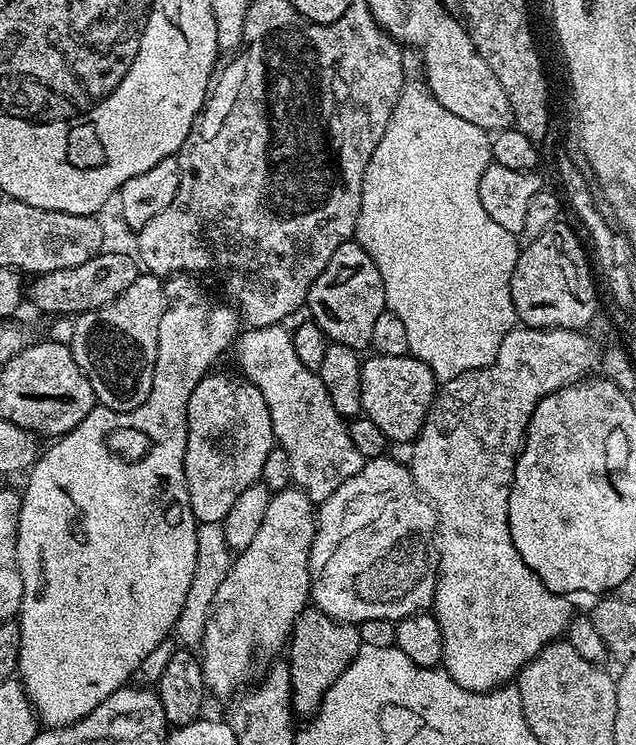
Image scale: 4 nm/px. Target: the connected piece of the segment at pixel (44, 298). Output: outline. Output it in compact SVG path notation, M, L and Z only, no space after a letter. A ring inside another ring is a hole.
M102 250L90 262L82 262L82 266L66 266L66 270L50 270L41 272L35 277L33 284L26 288L26 300L40 312L49 312L52 316L69 316L75 318L82 312L98 310L118 294L122 294L136 281L138 264L131 255L124 252L108 252Z

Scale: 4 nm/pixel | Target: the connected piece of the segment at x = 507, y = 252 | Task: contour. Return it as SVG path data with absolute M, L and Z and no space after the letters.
M415 51L404 52L402 70L404 71L402 94L398 94L394 114L390 114L390 122L386 126L386 134L382 134L382 142L378 142L364 171L362 202L356 219L354 239L357 244L363 246L366 254L370 254L370 258L378 266L378 274L382 274L384 303L387 311L398 314L398 318L402 318L403 324L406 325L406 338L410 341L409 353L421 360L436 375L437 381L447 382L458 378L463 372L473 372L494 363L506 334L517 327L514 302L510 298L510 278L514 274L514 266L518 262L522 248L519 243L516 245L517 233L498 226L498 222L494 222L494 218L486 214L482 206L482 198L478 198L478 182L488 165L493 163L492 141L489 133L483 128L474 126L474 122L466 122L466 118L458 118L458 114L450 114L450 110L446 110L446 106L442 106L442 102L434 98L434 94L428 88L424 62Z

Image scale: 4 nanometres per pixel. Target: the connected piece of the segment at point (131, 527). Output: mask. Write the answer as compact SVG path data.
M177 274L167 277L164 280L164 296L168 300L166 310L162 314L162 323L158 325L158 358L154 362L154 378L152 379L152 389L146 398L146 402L142 402L142 406L138 406L129 412L115 412L103 406L97 406L90 410L90 414L86 414L86 418L82 418L82 422L78 422L78 426L74 426L74 430L70 430L64 436L53 439L52 444L41 451L40 457L36 463L32 465L27 473L28 485L22 488L22 510L18 518L18 566L22 574L22 586L24 593L22 594L22 606L18 623L20 625L20 649L18 650L18 679L24 685L26 694L30 698L32 707L36 709L36 714L41 725L48 728L65 728L66 725L72 724L75 720L82 719L86 714L90 714L90 710L94 710L94 706L98 706L106 698L110 698L110 694L117 692L119 688L125 687L135 677L138 670L138 662L142 662L142 658L146 658L146 654L150 654L150 650L154 650L158 646L158 642L169 639L173 635L176 623L178 622L178 614L182 614L182 602L186 602L186 593L190 591L190 584L196 582L196 571L194 570L194 562L198 558L198 538L196 530L198 521L194 518L192 507L190 506L190 494L188 493L188 483L186 482L186 474L184 473L184 455L186 454L186 438L188 437L188 403L190 402L190 394L194 390L194 386L198 386L198 382L203 376L209 375L212 363L223 354L224 351L233 347L234 341L238 335L238 329L241 327L242 321L238 315L237 309L231 303L225 302L223 299L215 300L202 285L199 284L197 277L192 274Z

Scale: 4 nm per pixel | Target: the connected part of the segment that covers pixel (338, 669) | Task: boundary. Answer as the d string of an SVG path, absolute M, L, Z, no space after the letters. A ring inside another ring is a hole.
M314 606L306 607L302 614L298 614L286 645L292 687L292 711L297 717L311 718L316 715L326 690L330 690L330 686L334 686L334 682L343 674L346 666L354 662L361 646L357 625L330 618Z

